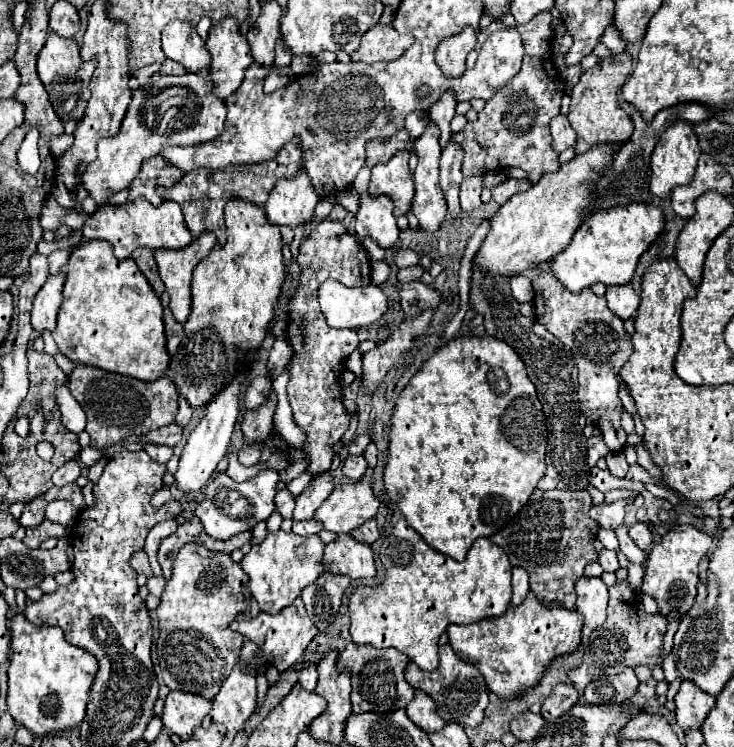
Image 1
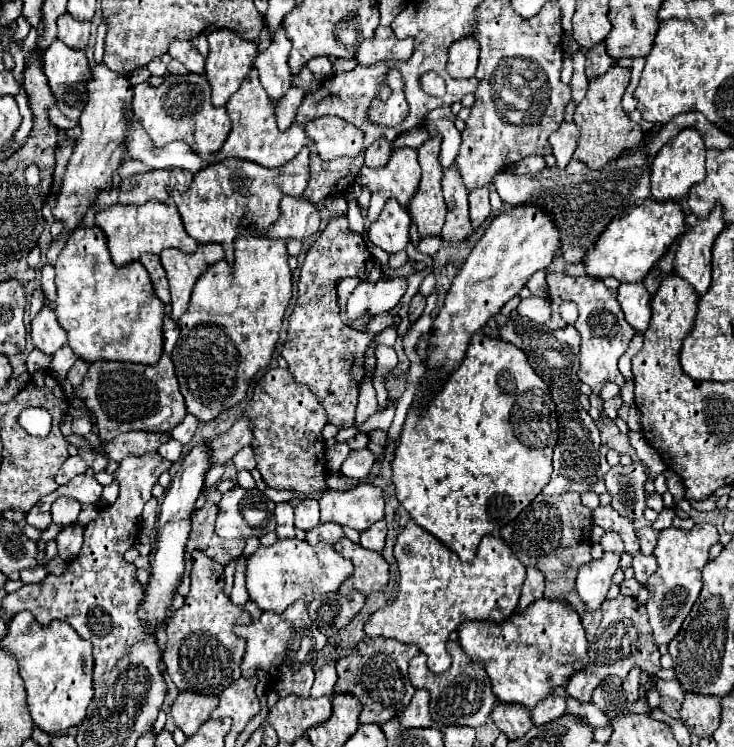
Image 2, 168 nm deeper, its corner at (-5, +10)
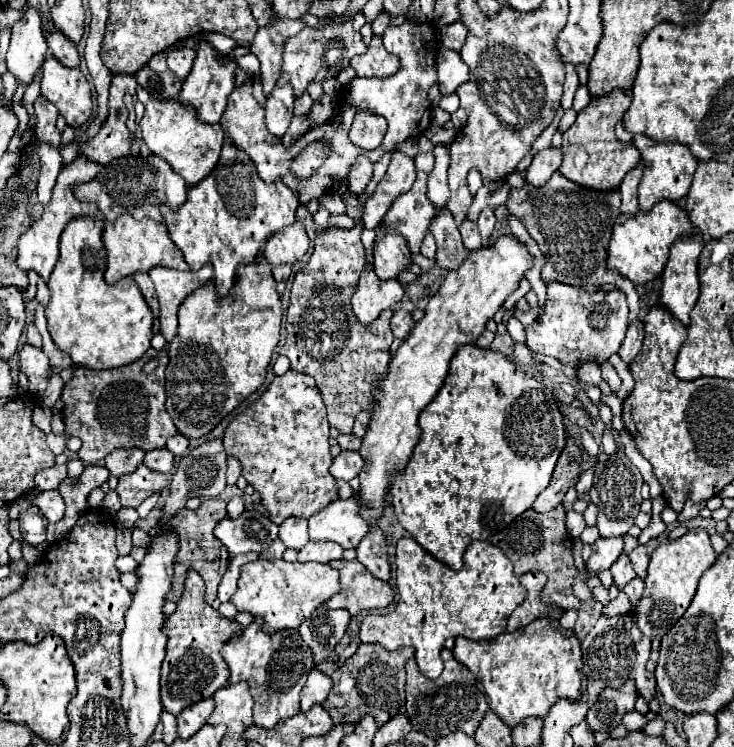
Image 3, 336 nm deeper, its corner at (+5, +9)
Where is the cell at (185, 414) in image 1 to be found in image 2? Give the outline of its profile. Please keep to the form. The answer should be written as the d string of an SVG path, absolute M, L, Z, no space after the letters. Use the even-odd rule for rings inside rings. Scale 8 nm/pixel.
M188 414L188 416L172 430L172 438L176 438L180 444L188 444L190 438L192 438L192 434L194 434L194 430L196 430L196 426L198 426L198 418L192 416L192 414Z

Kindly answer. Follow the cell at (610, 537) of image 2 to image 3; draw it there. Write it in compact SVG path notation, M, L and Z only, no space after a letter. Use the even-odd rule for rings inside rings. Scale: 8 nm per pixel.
M616 453L616 455L610 455L604 463L598 463L596 469L594 469L594 485L592 485L592 491L590 491L590 501L598 507L598 529L600 529L600 535L604 537L622 537L628 533L628 529L634 525L634 517L640 513L640 505L642 505L642 495L640 495L640 489L642 489L644 481L642 481L642 475L638 471L638 467L622 453Z

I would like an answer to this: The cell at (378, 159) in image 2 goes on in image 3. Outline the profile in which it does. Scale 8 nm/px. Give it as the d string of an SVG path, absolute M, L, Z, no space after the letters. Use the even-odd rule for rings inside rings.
M360 163L360 167L350 167L348 173L348 189L350 189L350 197L360 197L368 185L370 179L370 167L366 167L368 163Z

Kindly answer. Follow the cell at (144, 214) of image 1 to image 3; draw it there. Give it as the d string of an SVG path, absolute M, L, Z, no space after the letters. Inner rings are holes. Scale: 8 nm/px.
M130 215L118 217L114 223L106 223L104 227L104 243L108 251L108 269L106 269L106 283L116 285L122 277L130 277L138 271L150 271L152 267L168 267L178 271L190 271L188 263L184 261L180 249L168 241L168 231L164 223L154 223L152 219L136 221Z

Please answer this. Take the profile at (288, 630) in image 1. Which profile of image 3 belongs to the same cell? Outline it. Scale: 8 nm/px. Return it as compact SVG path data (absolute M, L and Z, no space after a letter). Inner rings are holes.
M256 617L240 637L234 637L228 645L224 645L220 653L230 669L228 685L246 681L250 687L250 693L254 697L254 717L256 727L272 729L276 723L294 717L298 713L300 701L298 693L304 687L312 665L312 651L302 641L298 629L284 629L284 633L264 633L262 621Z

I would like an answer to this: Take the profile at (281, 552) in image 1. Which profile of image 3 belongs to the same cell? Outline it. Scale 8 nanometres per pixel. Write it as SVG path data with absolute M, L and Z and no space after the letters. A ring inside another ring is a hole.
M258 559L258 561L246 563L242 567L242 573L238 579L238 589L230 597L230 601L234 603L234 607L240 613L246 611L254 617L262 617L264 619L264 633L276 633L282 629L298 629L324 601L328 601L336 593L336 585L338 585L338 573L329 564L298 563L298 561L288 563L284 559L280 559L280 561Z

